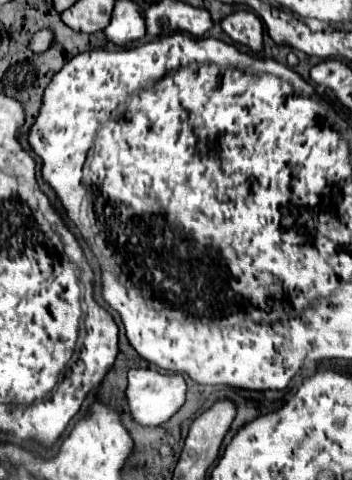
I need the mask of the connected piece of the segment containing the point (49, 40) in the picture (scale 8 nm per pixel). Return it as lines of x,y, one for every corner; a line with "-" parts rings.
44,29
44,31
38,31
34,33
32,41
30,41
30,47
32,51
46,51
46,47
50,47
54,43
54,33
50,29

